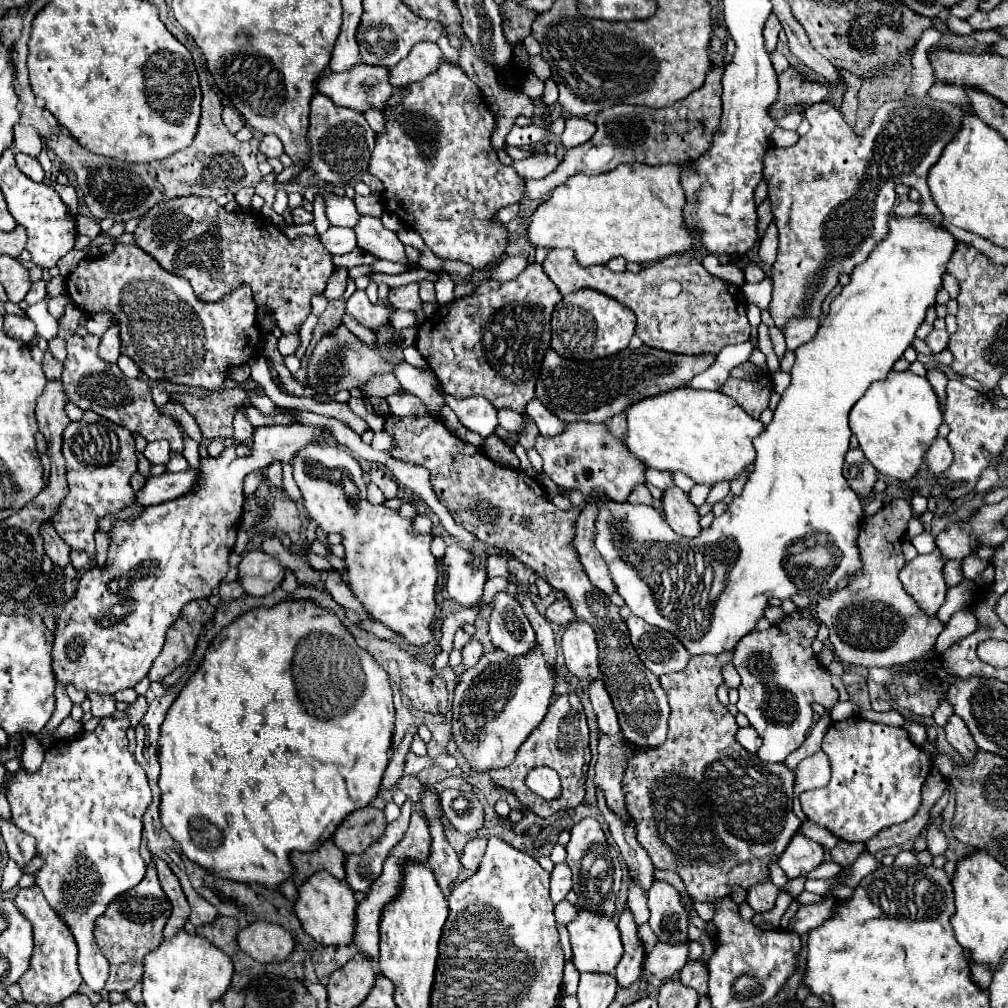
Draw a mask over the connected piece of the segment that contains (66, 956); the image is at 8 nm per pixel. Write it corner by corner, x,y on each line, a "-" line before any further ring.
37,886
21,888
15,896
17,910
31,922
33,926
33,954
29,970
19,978
19,986
23,992
23,1000
29,1004
59,1004
65,996
77,992
81,984
81,974
77,970
77,946
71,938
71,932
67,926
63,926
63,920
53,914
53,910
47,906
47,900
43,898
41,890

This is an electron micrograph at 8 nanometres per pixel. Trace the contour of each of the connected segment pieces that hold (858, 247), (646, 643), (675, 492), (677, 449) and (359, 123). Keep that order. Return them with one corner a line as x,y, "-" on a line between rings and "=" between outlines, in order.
899,98
885,102
873,116
873,122
863,134
857,134
841,118
841,112
833,104
813,104
805,108
811,130
799,138
791,148
771,148
765,158
763,176
769,180
769,198
773,204
773,216
779,228
779,254
773,264
773,300
769,312
779,330
791,318
819,318
825,296
839,284
841,274
851,274
867,254
877,246
889,228
892,208
895,203
895,184
911,184
921,194
920,216
935,224
943,224
943,216
931,200
927,186
927,172
937,164
945,146
961,130
963,118
973,116
963,106
949,102
937,102
925,98
=
629,616
625,622
629,628
631,644
655,676
685,670
691,654
677,638
665,630
649,626
637,616
=
669,488
663,492
663,514
667,524
685,538
695,538
701,532
697,508
681,488
=
679,388
665,394
657,394
645,400
631,404
625,410
627,416
627,432
625,442
627,448
649,468
655,470
671,470
683,472
699,484
715,484
721,480
733,480
747,464
755,460
753,438
763,432
763,424
739,408
739,404
723,392
711,390
693,390
=
317,92
311,100
307,142
309,142
309,170
327,184
345,186
353,176
367,170
371,150
375,146
375,132
371,130
361,112
339,108
331,102
331,98

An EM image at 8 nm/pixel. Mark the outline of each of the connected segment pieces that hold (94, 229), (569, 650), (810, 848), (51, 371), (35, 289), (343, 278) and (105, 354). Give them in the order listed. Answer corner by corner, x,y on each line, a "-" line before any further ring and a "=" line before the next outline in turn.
75,216
77,218
77,232
79,234
85,234
89,238
97,238
101,234
101,226
93,220
93,218
87,218
87,216
=
575,620
567,626
563,634
563,654
565,654
565,666
571,674
595,680
599,676
599,660
597,660
597,642
593,628
583,622
=
801,834
793,836
791,844
779,858
779,866
783,868
783,872
789,880
807,876
821,862
823,862
823,848
=
45,352
43,358
43,372
47,376
47,380
61,380
61,364
51,356
51,352
=
39,280
33,282
30,291
25,296
25,301
29,305
36,304
40,300
44,299
46,296
46,282
44,280
=
337,268
327,282
327,290
323,292
325,298
329,298
329,300
341,298
345,292
345,284
347,284
347,270
=
117,326
115,328
109,328
103,336
101,336
101,344
99,344
99,356
101,360
105,362
117,362
117,358
121,356
119,354
119,332
117,332

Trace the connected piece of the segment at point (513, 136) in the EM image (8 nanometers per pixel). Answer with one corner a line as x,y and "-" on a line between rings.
558,118
550,126
513,126
509,136
507,136
507,144
511,146
529,146
529,144
546,142
549,138
559,137
565,127
565,119

